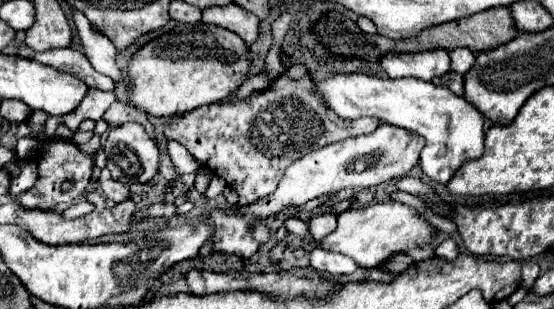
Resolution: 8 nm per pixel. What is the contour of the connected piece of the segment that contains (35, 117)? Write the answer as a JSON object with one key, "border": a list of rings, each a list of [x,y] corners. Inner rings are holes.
{"border":[[[34,111],[34,113],[32,113],[32,117],[30,117],[28,125],[30,125],[30,131],[34,133],[34,137],[38,137],[38,135],[40,135],[40,129],[44,127],[46,119],[48,119],[48,115],[46,115],[46,113],[42,113],[42,111]]]}

